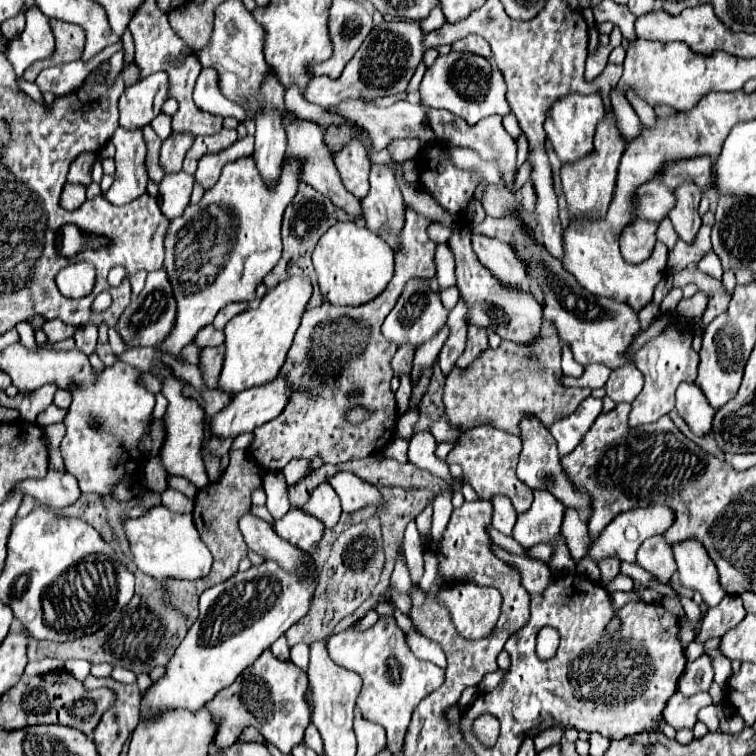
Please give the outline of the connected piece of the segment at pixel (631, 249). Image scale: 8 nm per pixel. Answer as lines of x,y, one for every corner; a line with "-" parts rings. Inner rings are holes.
636,220
620,236
620,250
626,262
640,264
650,258
656,244
656,222

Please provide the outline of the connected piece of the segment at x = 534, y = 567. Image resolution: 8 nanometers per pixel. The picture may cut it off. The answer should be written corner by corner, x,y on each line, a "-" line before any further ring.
490,544
490,548
492,548
494,556
500,558
504,564
518,568
520,582
526,586
526,590
530,590
530,594
540,594
550,584
552,572
550,572
550,568
546,564
536,562
536,560
528,560
528,558
522,558
522,556
516,556
516,554
510,554
510,552
502,550
496,544

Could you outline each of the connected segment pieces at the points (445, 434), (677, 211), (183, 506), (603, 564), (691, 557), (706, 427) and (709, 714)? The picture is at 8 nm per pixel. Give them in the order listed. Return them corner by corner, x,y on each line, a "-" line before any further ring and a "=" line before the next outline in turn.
442,416
440,420
432,422
432,434
436,440
440,442
446,442
446,440
454,440
460,436
460,432
456,428
450,426
450,422
446,422
446,416
=
682,184
676,190
676,206
670,212
670,220
680,240
692,244
700,230
700,214
698,214
700,190
694,184
=
168,488
164,494
162,494
162,504
172,510
172,512
178,512
178,514
190,514
192,512
192,500
186,498
182,492
174,490
174,488
=
604,558
604,560
598,562
598,568
600,568
604,582
612,580
620,572
620,560
618,558
=
686,540
674,544
672,548
674,548
674,558
678,562
680,582
686,588
700,592
708,606
716,606
726,592
718,582
718,570
710,560
708,552
704,550
702,542
=
682,384
676,390
676,412
688,424
688,428
696,436
712,434
712,420
716,410
708,406
706,398
702,398
702,390
694,384
=
706,706
698,712
698,720
708,726
708,732
718,732
720,730
720,718
714,706

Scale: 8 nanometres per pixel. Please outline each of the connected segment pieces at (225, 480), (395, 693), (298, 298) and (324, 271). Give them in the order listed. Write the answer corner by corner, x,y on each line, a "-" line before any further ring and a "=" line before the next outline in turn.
232,450
230,452
230,466
226,468
226,472
222,474
222,478
214,484
208,484
206,488
198,490
196,496
196,506
194,506
194,520
198,520
198,528
200,528
200,538
202,542
210,548
212,556
214,556
214,564
212,570
206,578
198,580
198,582
186,582
186,580
174,580
168,584
168,594
172,598
172,604
182,606
182,614
190,614
192,620
198,618
198,600
200,594
208,588
212,588
214,584
220,584
224,580
228,580
234,572
238,572
238,562
246,556
248,548
246,542
238,530
238,518
246,512
250,512
250,496
256,488
262,486
262,480
258,476
258,466
256,462
250,458
250,452
246,450
=
382,616
372,628
359,631
350,628
332,635
326,642
330,658
344,670
352,670
362,678
362,690
356,698
356,706
362,716
370,722
380,724
386,730
386,748
398,754
404,746
404,734
410,724
412,710
424,698
424,694
434,692
444,682
444,670
436,664
422,662
410,654
402,630
396,626
392,616
=
290,276
276,288
268,290
256,308
234,316
228,322
226,334
226,358
220,374
220,390
238,394
250,386
262,386
278,374
286,360
286,352
292,346
292,338
300,326
300,318
312,296
312,282
304,276
=
356,222
334,224
318,242
312,262
318,274
322,296
336,306
362,306
374,300
388,286
394,274
394,252
368,228

